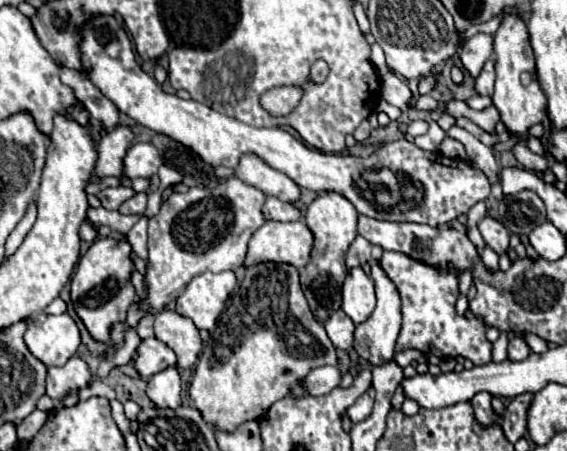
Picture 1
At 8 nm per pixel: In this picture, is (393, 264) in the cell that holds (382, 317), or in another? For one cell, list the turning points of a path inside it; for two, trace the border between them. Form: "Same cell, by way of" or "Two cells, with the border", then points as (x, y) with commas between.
Two cells, with the border (378, 262), (382, 266), (383, 272), (386, 272), (386, 275), (394, 283), (399, 300), (401, 300), (402, 324), (397, 338), (396, 351)

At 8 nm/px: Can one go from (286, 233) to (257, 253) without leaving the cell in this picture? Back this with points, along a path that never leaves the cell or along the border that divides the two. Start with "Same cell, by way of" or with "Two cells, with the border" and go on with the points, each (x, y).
Same cell, by way of (270, 241)

